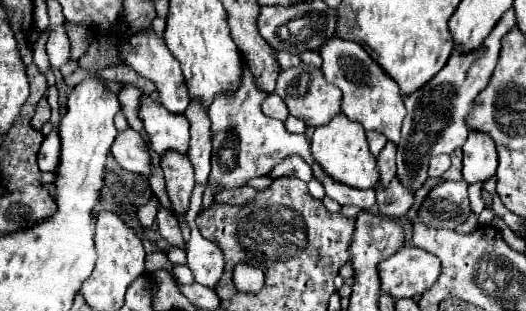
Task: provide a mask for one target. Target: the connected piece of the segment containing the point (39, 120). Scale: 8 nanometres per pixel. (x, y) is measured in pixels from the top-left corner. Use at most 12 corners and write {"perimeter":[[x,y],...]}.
{"perimeter":[[48,98],[40,100],[32,124],[36,130],[42,128],[42,124],[50,120]]}

